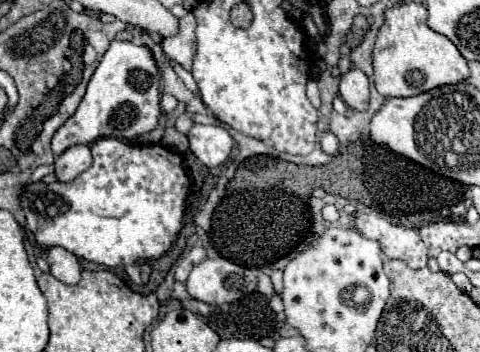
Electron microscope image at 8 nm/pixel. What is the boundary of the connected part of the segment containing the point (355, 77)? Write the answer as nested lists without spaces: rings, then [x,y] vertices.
[[[354,68],[348,74],[344,74],[340,80],[340,96],[350,108],[366,110],[370,100],[368,86],[370,86],[368,76],[360,68]]]

